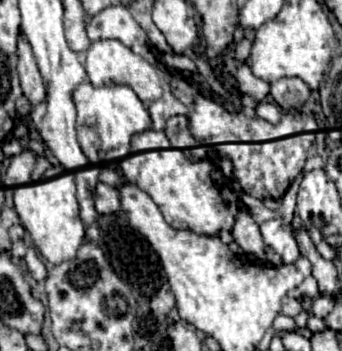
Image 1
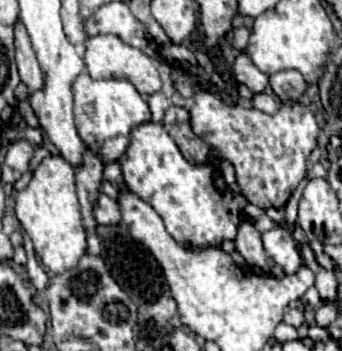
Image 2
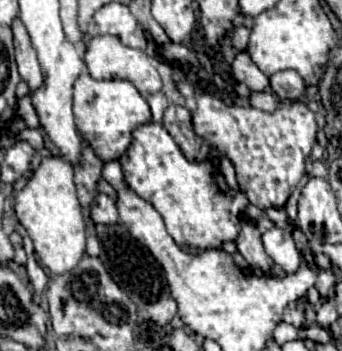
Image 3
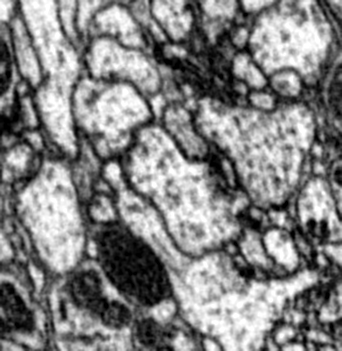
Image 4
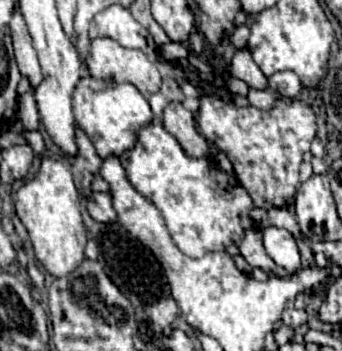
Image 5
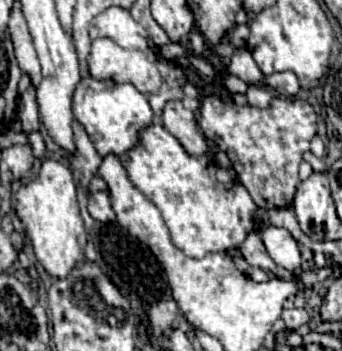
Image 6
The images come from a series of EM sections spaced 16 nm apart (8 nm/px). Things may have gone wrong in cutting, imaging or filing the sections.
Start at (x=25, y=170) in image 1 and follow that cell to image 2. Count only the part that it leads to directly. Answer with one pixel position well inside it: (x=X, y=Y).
(x=18, y=159)

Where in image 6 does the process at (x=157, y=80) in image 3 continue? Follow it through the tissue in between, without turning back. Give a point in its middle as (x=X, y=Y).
(x=107, y=61)

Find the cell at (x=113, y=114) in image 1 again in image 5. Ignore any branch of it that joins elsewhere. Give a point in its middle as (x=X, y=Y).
(x=111, y=113)

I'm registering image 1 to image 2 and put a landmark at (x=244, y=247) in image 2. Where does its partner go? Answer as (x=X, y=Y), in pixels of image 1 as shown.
(x=242, y=238)

